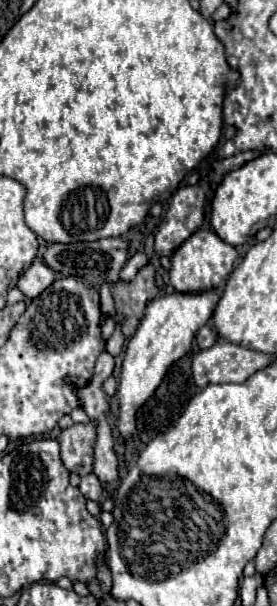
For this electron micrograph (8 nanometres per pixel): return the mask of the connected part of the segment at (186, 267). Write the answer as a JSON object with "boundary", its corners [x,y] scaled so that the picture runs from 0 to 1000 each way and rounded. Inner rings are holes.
{"boundary":[[[722,376],[621,419],[614,465],[657,485],[715,485],[715,482],[801,475],[852,429],[859,429],[859,416],[845,413],[845,406],[801,399],[765,380]]]}

